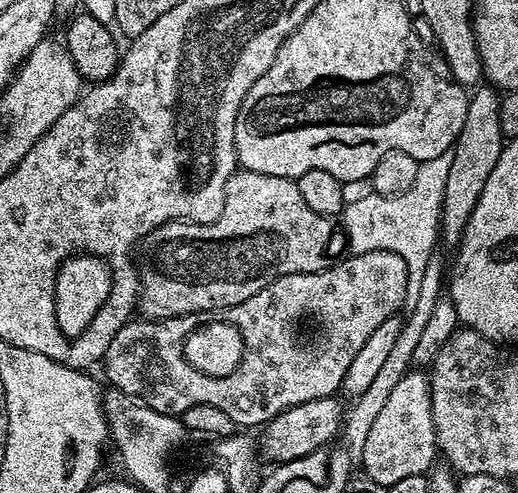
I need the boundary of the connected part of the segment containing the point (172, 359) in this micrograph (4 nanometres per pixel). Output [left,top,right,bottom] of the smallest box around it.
[102,250,409,416]

